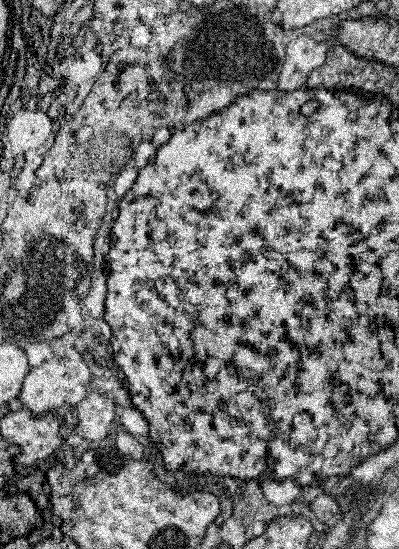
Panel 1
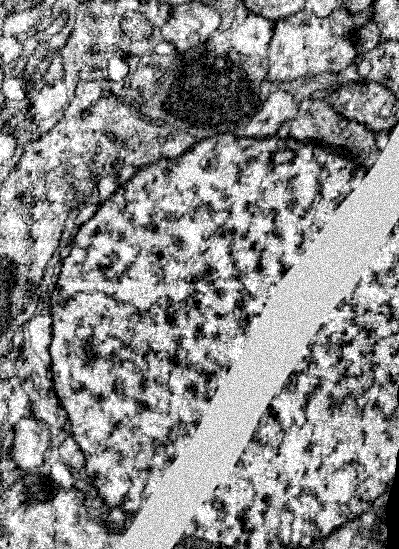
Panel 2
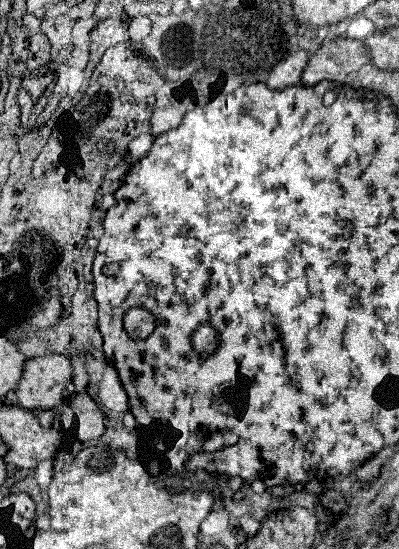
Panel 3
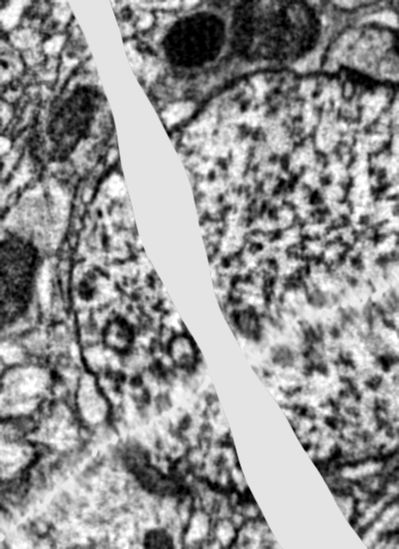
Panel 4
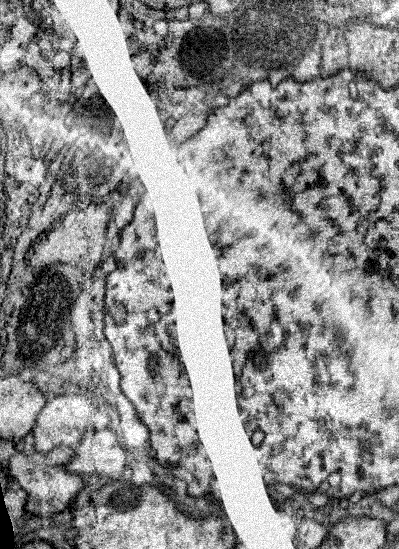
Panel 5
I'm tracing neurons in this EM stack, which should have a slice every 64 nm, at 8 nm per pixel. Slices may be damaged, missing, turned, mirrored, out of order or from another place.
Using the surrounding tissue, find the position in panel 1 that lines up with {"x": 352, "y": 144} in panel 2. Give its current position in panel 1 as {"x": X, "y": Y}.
{"x": 380, "y": 86}

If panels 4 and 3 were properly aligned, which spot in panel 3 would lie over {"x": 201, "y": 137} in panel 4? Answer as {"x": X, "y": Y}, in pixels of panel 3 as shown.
{"x": 179, "y": 146}

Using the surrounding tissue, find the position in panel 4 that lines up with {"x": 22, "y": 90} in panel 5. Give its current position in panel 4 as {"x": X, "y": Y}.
{"x": 10, "y": 70}

